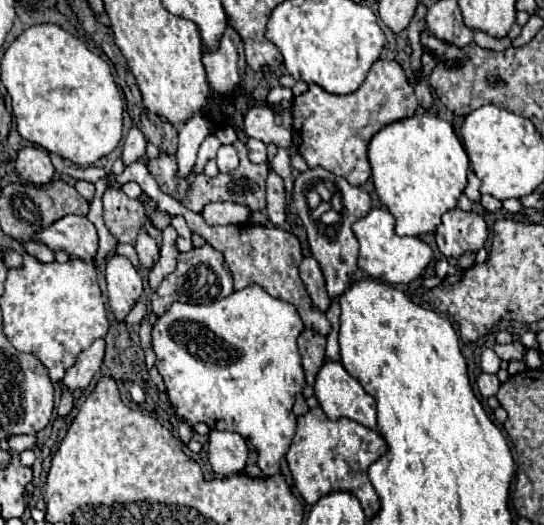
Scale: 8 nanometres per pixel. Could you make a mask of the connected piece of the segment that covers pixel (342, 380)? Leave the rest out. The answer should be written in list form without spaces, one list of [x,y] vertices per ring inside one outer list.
[[[326,359],[322,369],[316,375],[314,383],[314,395],[322,407],[322,411],[334,421],[336,417],[348,417],[352,421],[358,421],[360,425],[366,425],[370,429],[376,427],[376,401],[362,389],[362,385],[346,373],[340,361]]]

